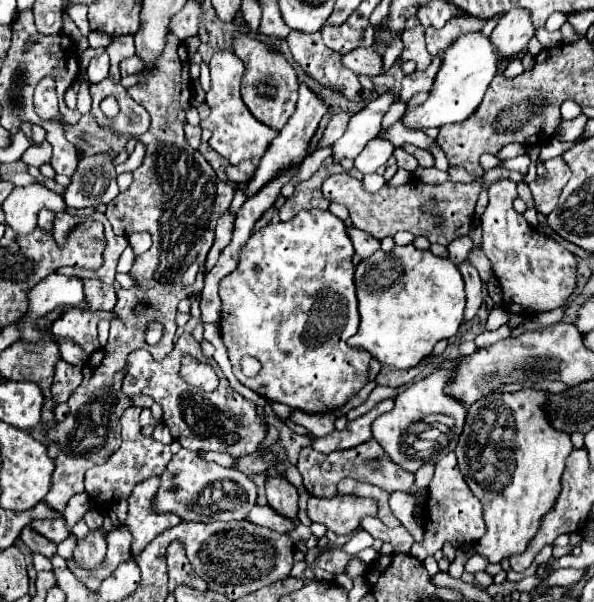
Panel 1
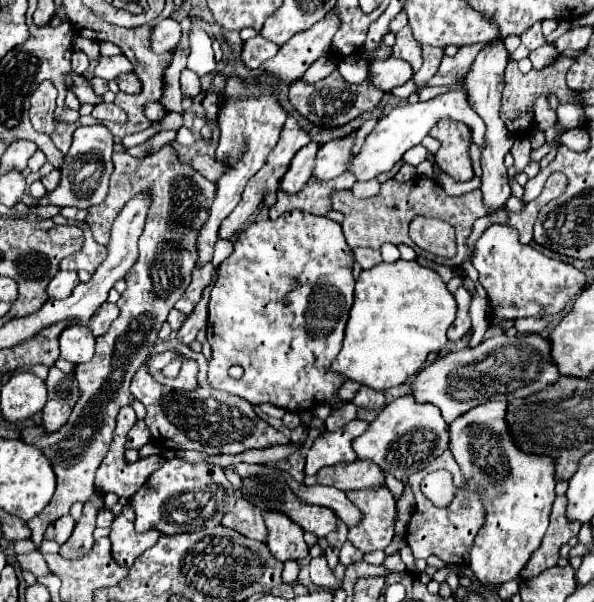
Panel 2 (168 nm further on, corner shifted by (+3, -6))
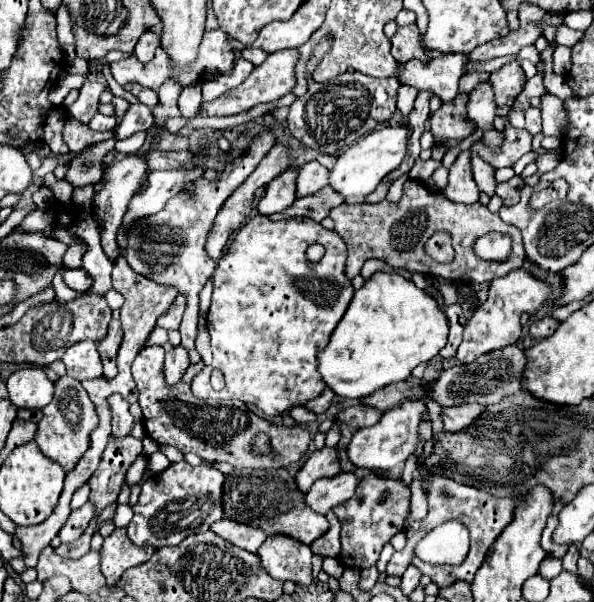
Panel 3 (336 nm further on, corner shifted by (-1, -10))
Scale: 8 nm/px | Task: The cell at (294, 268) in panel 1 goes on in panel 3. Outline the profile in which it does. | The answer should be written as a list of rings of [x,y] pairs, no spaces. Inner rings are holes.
[[[257,214],[243,228],[239,228],[211,276],[213,298],[207,312],[207,330],[211,334],[213,362],[193,378],[193,396],[201,400],[235,398],[245,404],[255,404],[267,416],[279,416],[291,406],[305,404],[319,396],[325,390],[325,384],[317,372],[315,356],[331,338],[335,324],[343,318],[343,312],[355,292],[351,280],[347,280],[343,272],[345,260],[347,250],[337,232],[327,230],[319,222],[307,218],[273,222],[267,216]],[[315,242],[325,246],[325,256],[313,264],[307,260],[305,250]],[[215,368],[225,376],[225,388],[221,392],[215,392],[209,384],[209,376]]]

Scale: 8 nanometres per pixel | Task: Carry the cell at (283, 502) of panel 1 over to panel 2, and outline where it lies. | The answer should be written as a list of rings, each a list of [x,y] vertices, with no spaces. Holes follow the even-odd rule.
[[[277,510],[263,512],[263,518],[269,530],[267,546],[271,548],[277,560],[285,562],[285,560],[299,560],[307,556],[309,548],[303,542],[303,528],[299,528],[299,524],[295,524],[289,516]]]

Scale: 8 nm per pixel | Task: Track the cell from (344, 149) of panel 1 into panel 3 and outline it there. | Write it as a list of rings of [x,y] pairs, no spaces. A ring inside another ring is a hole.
[[[311,160],[297,174],[295,196],[297,198],[309,196],[311,192],[319,192],[319,188],[323,188],[325,184],[327,184],[327,168],[321,166],[317,160]]]

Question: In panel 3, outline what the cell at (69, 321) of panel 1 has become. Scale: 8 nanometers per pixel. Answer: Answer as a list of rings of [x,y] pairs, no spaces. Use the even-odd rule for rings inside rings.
[[[91,340],[69,346],[63,356],[63,364],[67,368],[67,376],[79,382],[103,376],[103,364],[101,364],[97,346]]]

